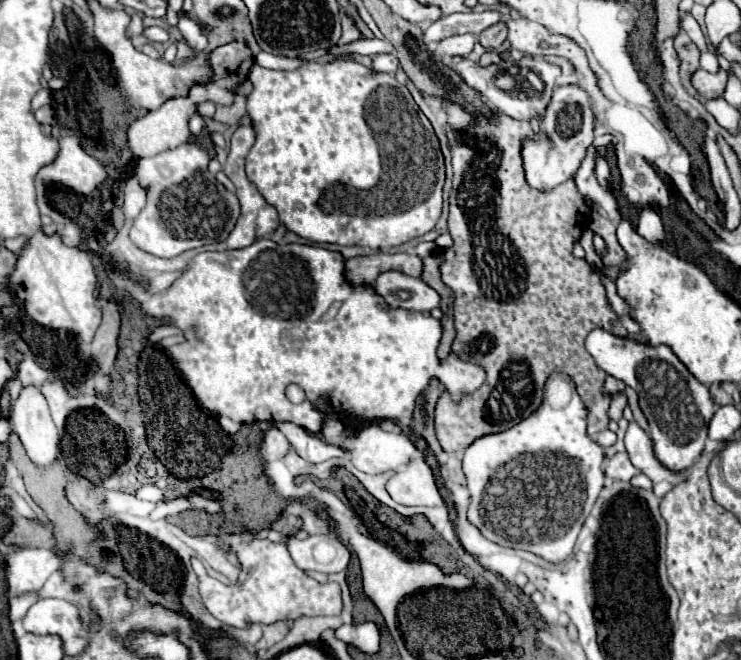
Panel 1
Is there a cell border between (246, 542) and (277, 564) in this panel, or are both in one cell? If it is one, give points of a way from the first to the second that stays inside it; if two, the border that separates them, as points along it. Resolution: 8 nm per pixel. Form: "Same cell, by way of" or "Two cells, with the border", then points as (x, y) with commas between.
Same cell, by way of (260, 556)

